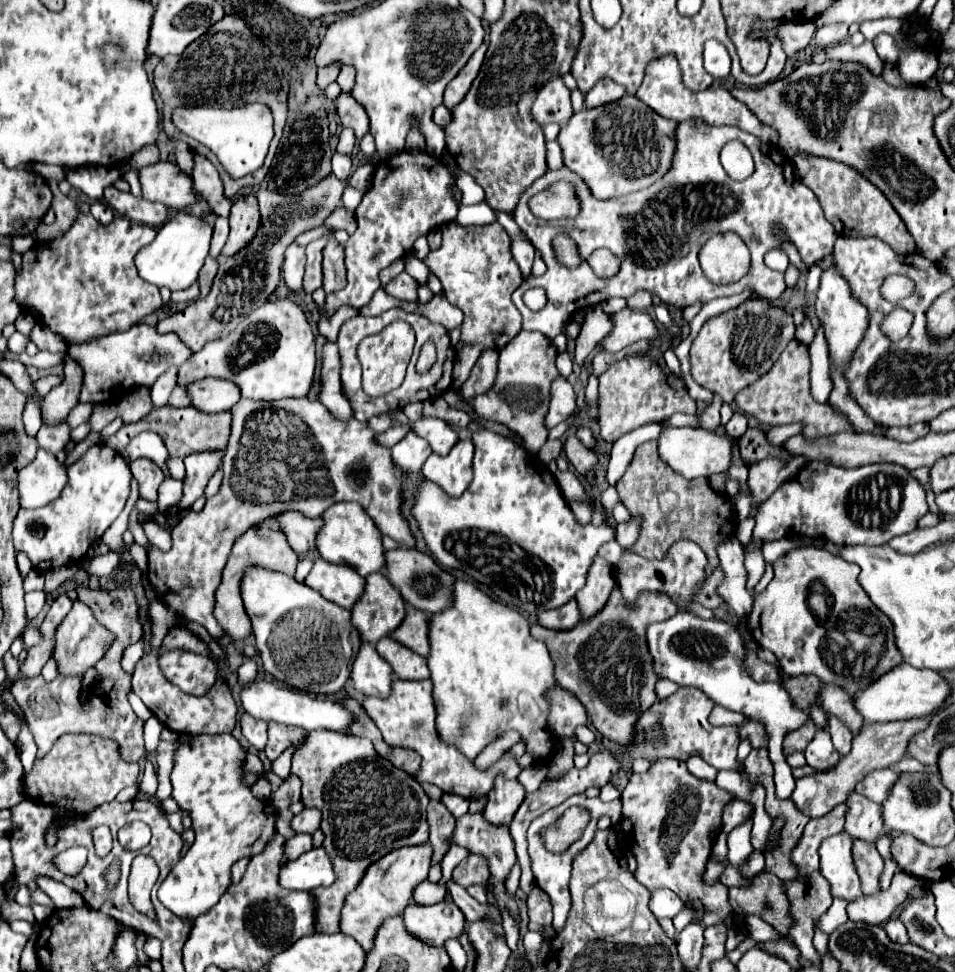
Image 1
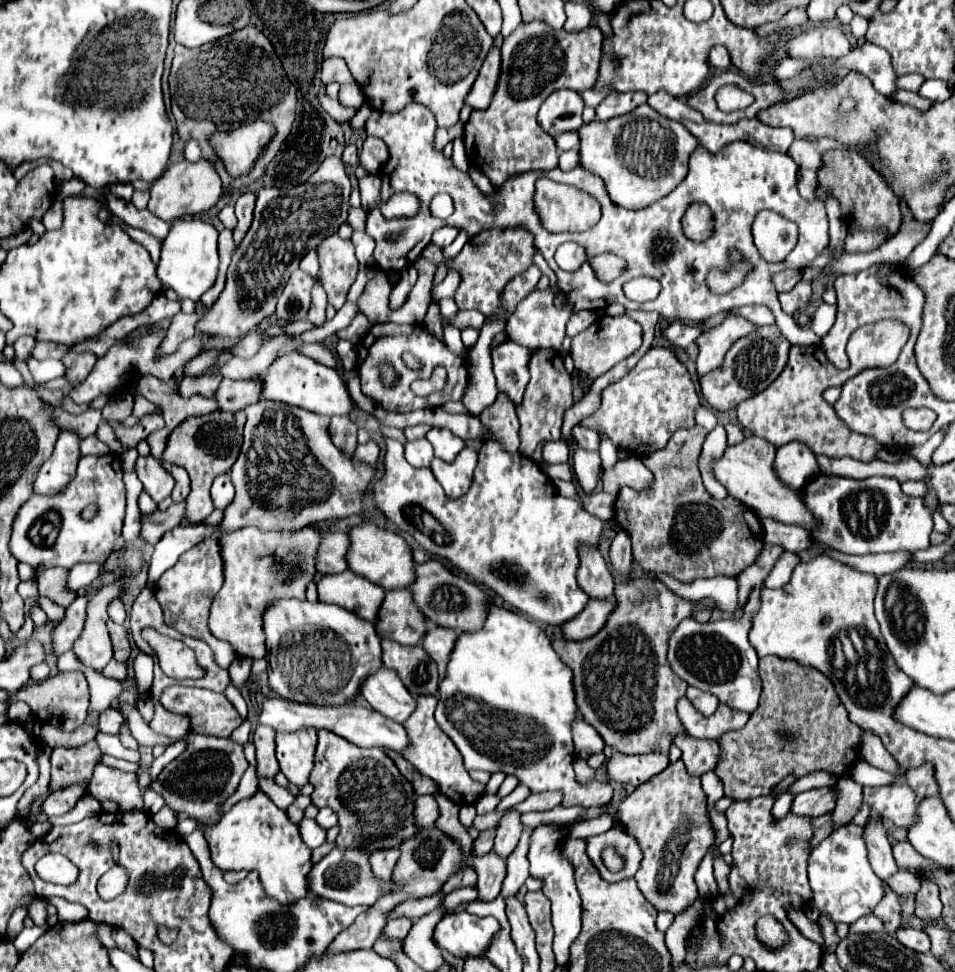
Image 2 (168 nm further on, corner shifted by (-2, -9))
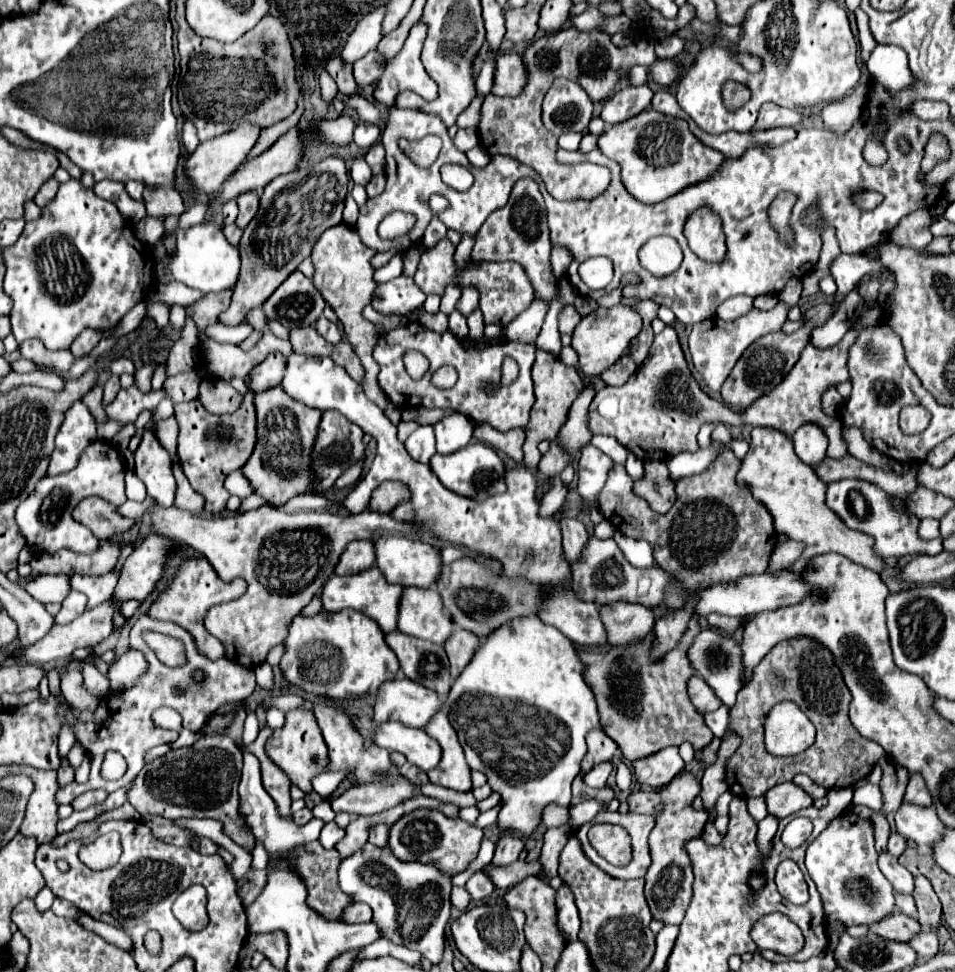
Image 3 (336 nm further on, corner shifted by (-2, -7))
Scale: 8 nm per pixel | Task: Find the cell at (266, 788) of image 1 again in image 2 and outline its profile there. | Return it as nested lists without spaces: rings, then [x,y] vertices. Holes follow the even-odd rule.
[[[248,767],[248,771],[244,773],[244,777],[236,789],[236,793],[232,797],[228,797],[228,801],[222,805],[222,813],[228,813],[232,809],[232,805],[236,805],[242,799],[250,799],[258,791],[260,791],[260,787],[258,787],[258,779],[256,779],[256,771],[252,767]]]

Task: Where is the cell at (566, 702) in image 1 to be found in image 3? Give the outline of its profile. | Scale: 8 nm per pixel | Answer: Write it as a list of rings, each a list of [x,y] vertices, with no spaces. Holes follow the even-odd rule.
[[[602,729],[590,731],[590,735],[586,735],[586,741],[588,741],[588,753],[582,761],[580,773],[588,773],[598,763],[612,761],[616,751],[618,751],[618,745],[608,735],[604,735]]]

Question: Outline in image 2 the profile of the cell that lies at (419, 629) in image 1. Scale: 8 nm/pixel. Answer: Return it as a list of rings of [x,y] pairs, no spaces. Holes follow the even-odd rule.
[[[430,625],[426,635],[422,637],[420,645],[424,647],[424,651],[432,657],[432,661],[438,665],[440,675],[444,675],[446,669],[446,661],[450,657],[450,649],[454,647],[456,641],[456,631],[448,629],[448,627],[436,627]]]

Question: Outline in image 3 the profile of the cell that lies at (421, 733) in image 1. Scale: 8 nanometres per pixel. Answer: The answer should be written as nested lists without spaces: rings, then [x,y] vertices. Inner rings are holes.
[[[440,711],[432,721],[430,727],[426,727],[426,733],[438,739],[442,747],[442,763],[428,773],[430,783],[454,789],[454,791],[470,791],[470,767],[466,765],[464,751],[458,743],[456,731],[452,729],[448,717],[444,711]]]

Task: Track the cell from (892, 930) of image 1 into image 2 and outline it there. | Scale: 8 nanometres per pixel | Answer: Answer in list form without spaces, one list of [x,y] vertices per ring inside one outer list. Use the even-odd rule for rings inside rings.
[[[900,927],[896,931],[896,939],[908,947],[908,949],[914,949],[918,953],[926,953],[930,951],[930,939],[924,935],[924,931],[916,929],[916,927]]]

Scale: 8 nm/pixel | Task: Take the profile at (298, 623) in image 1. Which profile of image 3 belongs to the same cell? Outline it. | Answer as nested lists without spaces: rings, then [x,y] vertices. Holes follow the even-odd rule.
[[[322,609],[314,617],[296,615],[290,623],[284,645],[286,653],[280,661],[280,669],[286,679],[294,687],[322,697],[346,699],[376,695],[380,685],[392,681],[400,669],[400,663],[394,651],[386,645],[378,623],[366,619],[366,615],[358,611],[340,611],[334,615]]]

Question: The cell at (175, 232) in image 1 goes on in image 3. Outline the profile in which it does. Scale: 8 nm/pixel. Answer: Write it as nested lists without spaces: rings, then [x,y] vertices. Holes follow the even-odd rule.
[[[178,217],[164,219],[166,231],[176,231],[176,255],[168,263],[172,277],[184,283],[186,287],[200,289],[202,293],[220,293],[232,289],[240,273],[240,249],[228,243],[228,239],[222,233],[222,227],[216,223],[202,223],[182,231],[176,229],[176,225],[178,225]]]

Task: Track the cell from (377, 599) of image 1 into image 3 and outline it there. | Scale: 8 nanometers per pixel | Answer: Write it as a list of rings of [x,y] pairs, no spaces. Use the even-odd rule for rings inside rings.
[[[408,587],[404,589],[400,603],[398,629],[406,635],[444,645],[452,635],[454,625],[452,615],[444,611],[442,597],[434,587]]]

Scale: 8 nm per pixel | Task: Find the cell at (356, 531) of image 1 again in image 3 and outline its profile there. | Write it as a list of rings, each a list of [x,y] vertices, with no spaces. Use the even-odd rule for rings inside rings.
[[[382,535],[376,539],[376,567],[390,583],[398,583],[402,587],[432,587],[442,573],[442,555],[440,549],[418,539],[408,539],[404,535]]]

